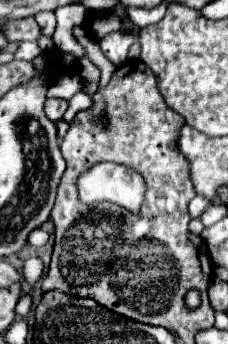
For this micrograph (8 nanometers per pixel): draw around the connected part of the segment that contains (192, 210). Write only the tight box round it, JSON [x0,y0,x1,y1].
[188,194,211,219]

